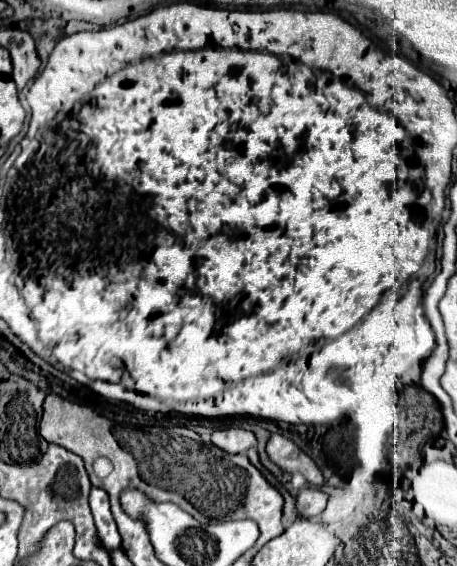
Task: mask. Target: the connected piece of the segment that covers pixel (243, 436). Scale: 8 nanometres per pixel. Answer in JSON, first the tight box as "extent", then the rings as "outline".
{"extent":[211,429,257,453],"outline":[[[225,429],[225,431],[215,431],[211,435],[213,445],[221,447],[223,451],[229,453],[245,453],[249,447],[257,445],[257,439],[251,431],[247,429]]]}

